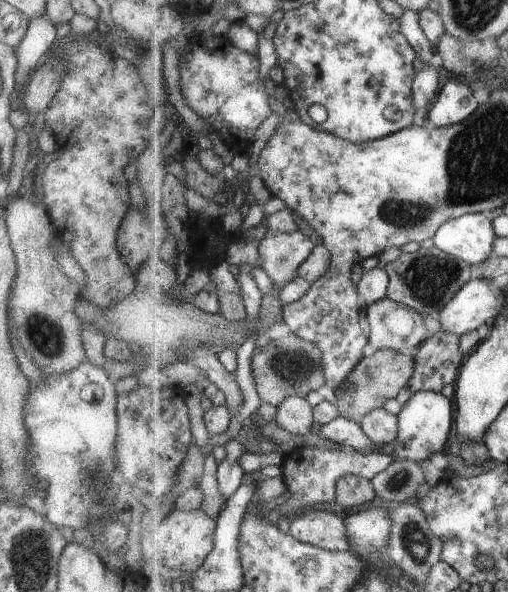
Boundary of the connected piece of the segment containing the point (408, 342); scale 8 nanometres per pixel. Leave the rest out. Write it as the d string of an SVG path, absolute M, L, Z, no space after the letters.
M389 297L370 304L367 316L370 322L369 341L377 347L377 351L383 348L397 351L419 348L429 335L426 316Z

